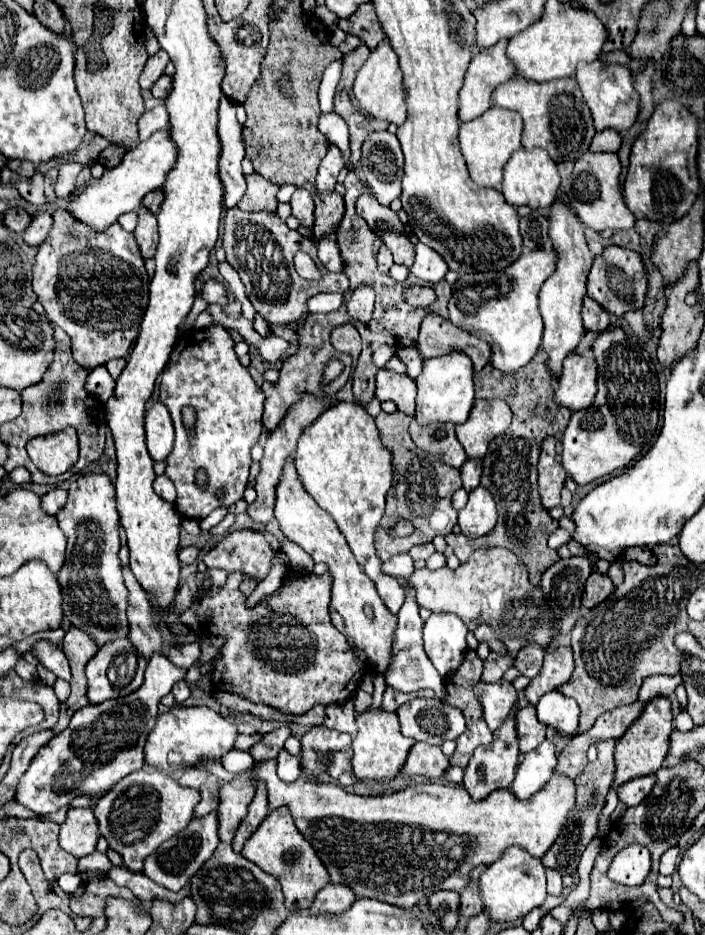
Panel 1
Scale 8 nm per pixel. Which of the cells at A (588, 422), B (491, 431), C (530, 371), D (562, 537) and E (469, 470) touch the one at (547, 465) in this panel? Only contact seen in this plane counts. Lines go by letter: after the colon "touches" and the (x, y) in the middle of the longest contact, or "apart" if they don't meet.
A: touches (560, 461)
B: apart
C: touches (537, 473)
D: apart
E: apart

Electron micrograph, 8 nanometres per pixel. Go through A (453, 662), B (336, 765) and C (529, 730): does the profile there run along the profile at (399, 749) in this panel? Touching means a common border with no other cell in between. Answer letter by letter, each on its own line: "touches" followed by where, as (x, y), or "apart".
A: apart
B: touches (350, 762)
C: apart

